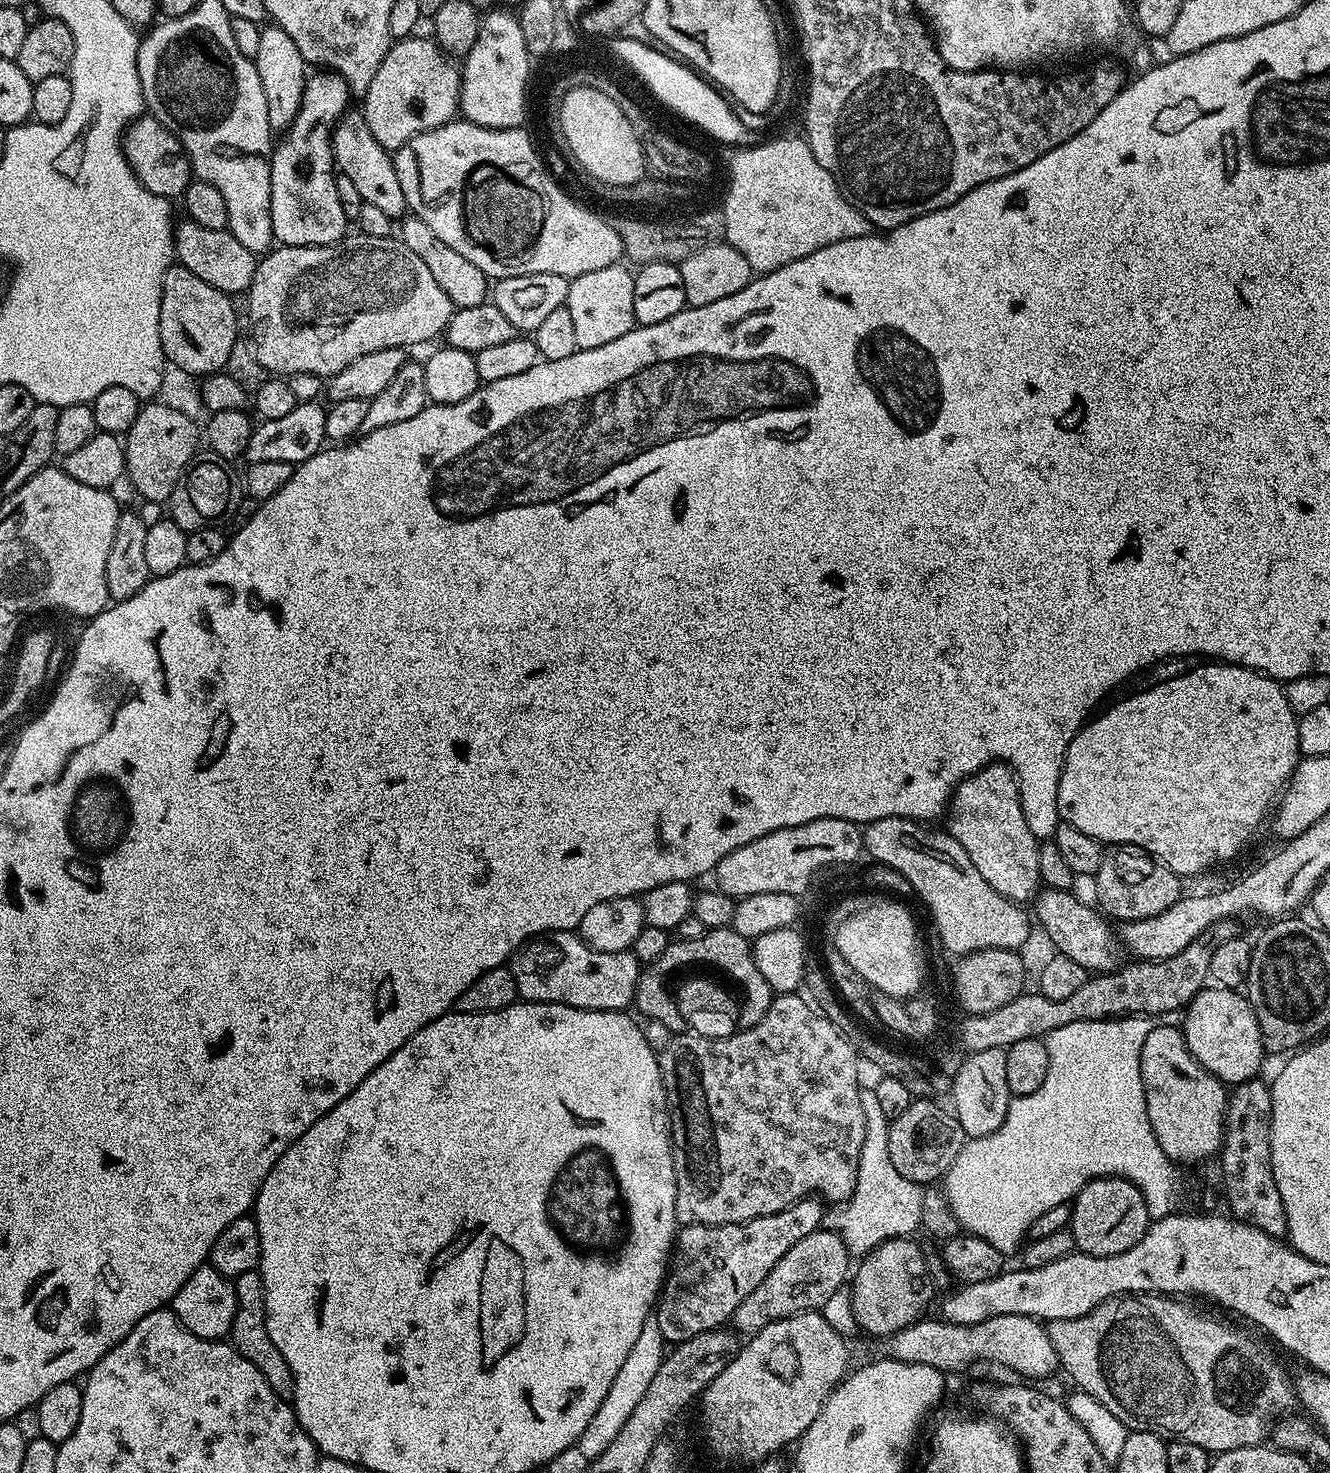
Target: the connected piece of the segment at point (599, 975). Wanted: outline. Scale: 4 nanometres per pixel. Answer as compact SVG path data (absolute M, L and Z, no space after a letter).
M571 931L549 932L529 940L512 957L510 971L516 991L525 1001L537 1000L599 1012L618 1012L635 1001L642 965L630 950L600 953L584 943L575 931Z

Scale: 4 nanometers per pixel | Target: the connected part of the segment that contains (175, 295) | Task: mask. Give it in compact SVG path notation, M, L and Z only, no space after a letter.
M176 262L164 276L164 289L160 295L160 345L164 351L164 359L169 365L181 368L192 376L207 378L219 373L227 366L230 352L238 343L236 337L236 308L232 305L233 297L227 292L210 286L210 282L202 282L198 274L190 274Z

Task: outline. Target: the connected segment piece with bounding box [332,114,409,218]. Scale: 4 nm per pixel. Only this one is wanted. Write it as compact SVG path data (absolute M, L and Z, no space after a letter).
M345 115L335 125L332 133L332 159L339 175L350 178L364 199L365 204L379 206L385 214L400 218L409 211L406 194L402 194L402 185L398 183L398 174L394 170L389 149L384 148L366 126L363 115Z

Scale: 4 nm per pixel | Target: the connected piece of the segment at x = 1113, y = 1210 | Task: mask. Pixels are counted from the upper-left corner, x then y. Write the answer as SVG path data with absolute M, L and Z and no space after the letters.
M1099 1176L1070 1204L1070 1231L1076 1248L1086 1256L1113 1256L1130 1250L1144 1237L1149 1223L1148 1203L1142 1190L1121 1176Z

